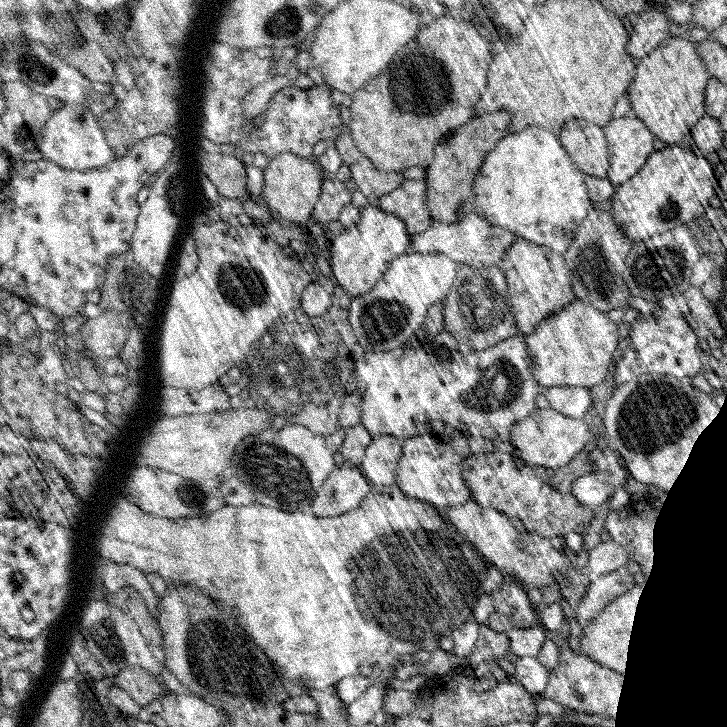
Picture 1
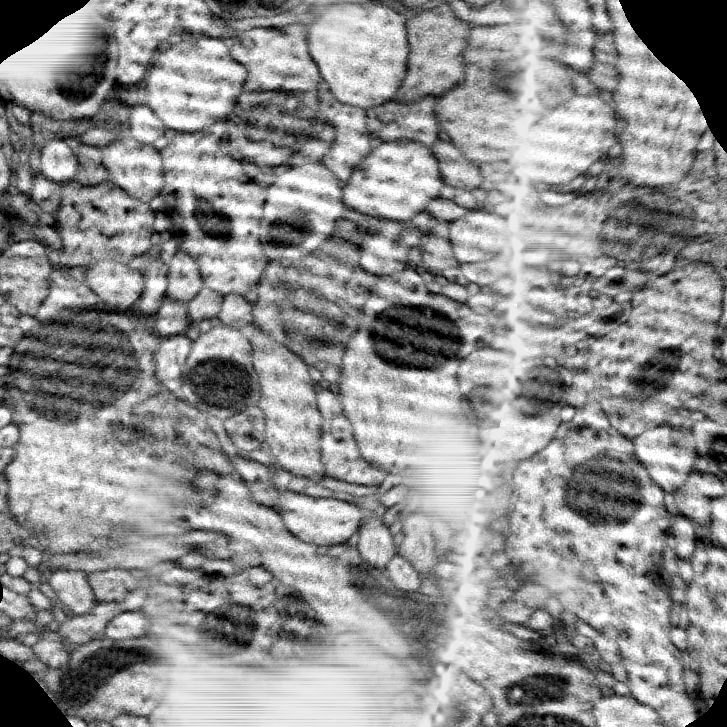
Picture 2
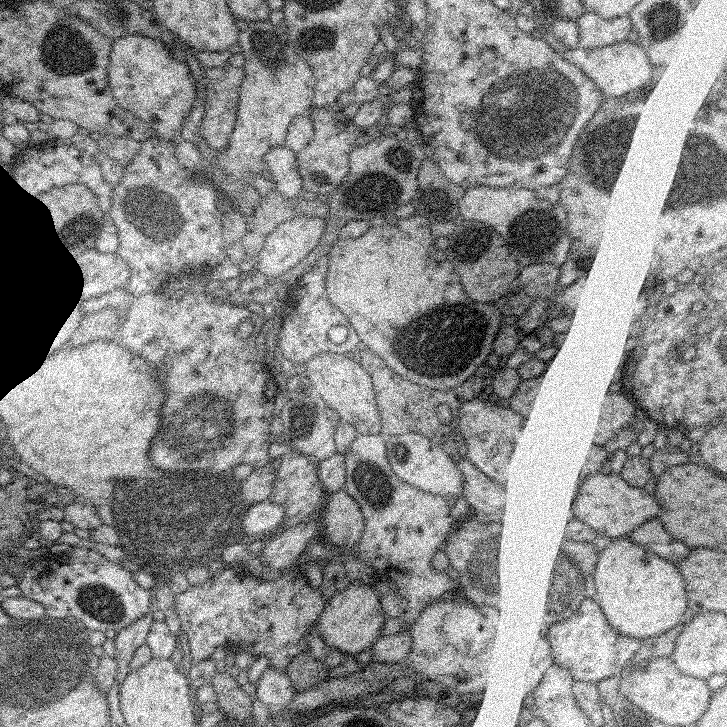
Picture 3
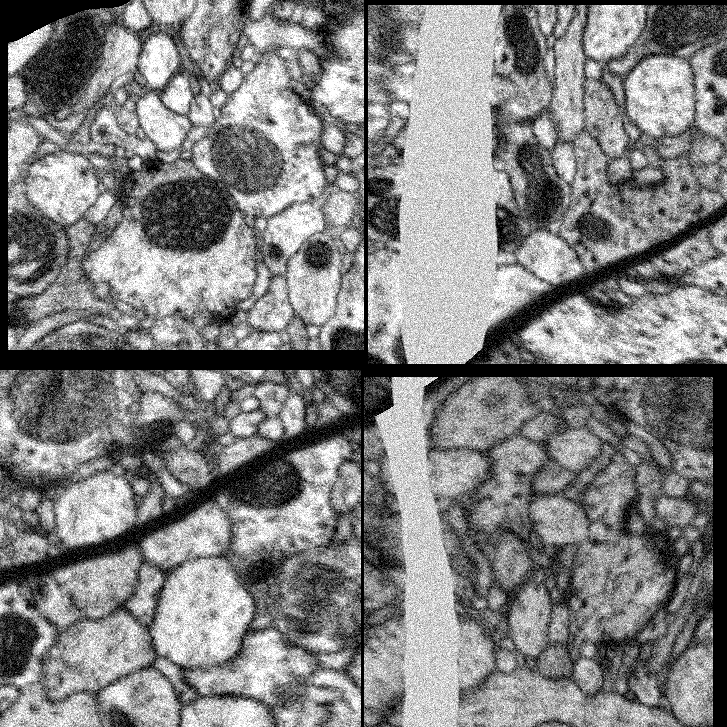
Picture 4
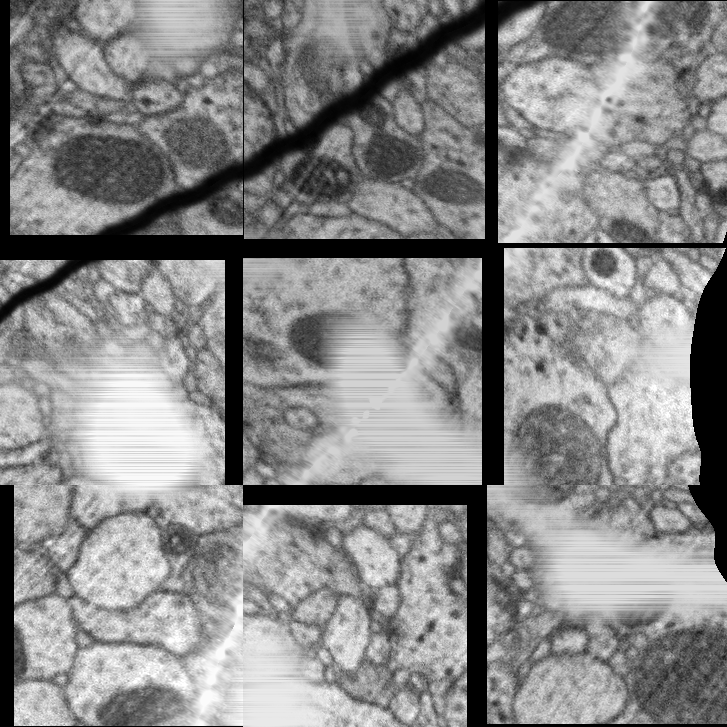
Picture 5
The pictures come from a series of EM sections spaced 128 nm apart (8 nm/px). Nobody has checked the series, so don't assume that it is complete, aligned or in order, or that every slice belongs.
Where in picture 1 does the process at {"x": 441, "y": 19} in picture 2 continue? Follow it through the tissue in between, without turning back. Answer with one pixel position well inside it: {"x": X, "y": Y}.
{"x": 458, "y": 159}

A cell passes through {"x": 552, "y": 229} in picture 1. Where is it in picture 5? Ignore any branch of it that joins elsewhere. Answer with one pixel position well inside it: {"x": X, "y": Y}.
{"x": 120, "y": 563}

